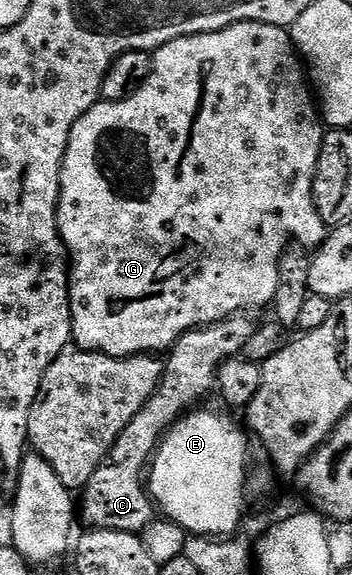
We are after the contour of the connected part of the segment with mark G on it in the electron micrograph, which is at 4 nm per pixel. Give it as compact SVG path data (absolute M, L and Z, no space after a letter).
M238 22L217 32L174 38L174 42L166 42L155 49L150 78L142 82L133 96L122 102L97 102L78 118L60 167L60 201L56 217L60 237L70 257L68 293L75 347L85 352L104 352L108 356L164 354L176 345L182 334L194 328L204 328L227 316L252 310L248 308L268 308L278 292L280 262L292 244L291 240L297 240L295 243L301 249L315 250L326 239L326 225L314 202L314 178L325 131L314 89L289 29L266 22Z

